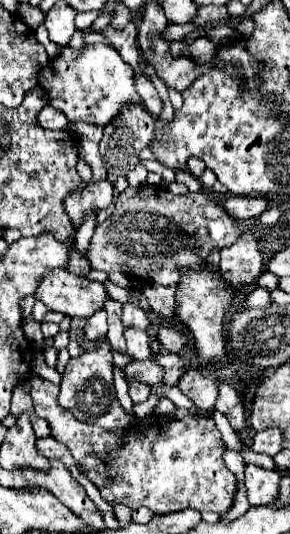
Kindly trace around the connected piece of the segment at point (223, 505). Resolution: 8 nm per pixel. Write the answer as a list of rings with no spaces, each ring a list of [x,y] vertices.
[[[37,375],[29,377],[29,385],[37,415],[51,425],[51,435],[67,445],[79,471],[95,483],[107,503],[123,503],[131,509],[145,505],[155,515],[183,509],[225,515],[231,509],[237,493],[237,477],[225,467],[223,453],[227,451],[227,445],[211,417],[199,419],[187,415],[181,421],[153,417],[151,427],[141,437],[135,429],[113,435],[97,425],[77,421],[71,411],[61,407],[57,401],[57,385]]]

